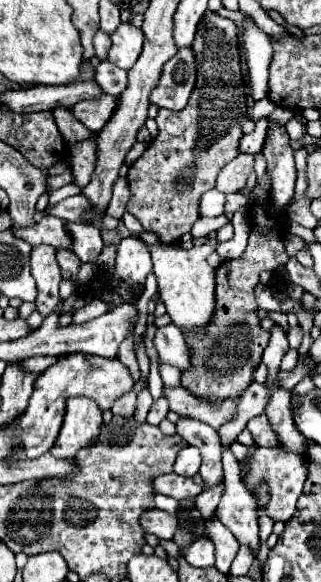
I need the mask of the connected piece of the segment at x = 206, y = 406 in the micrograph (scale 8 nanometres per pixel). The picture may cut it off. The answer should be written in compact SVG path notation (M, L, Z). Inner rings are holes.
M163 388L163 394L169 400L169 408L179 416L197 418L215 430L235 418L239 400L237 398L223 398L223 400L209 400L191 394L187 388Z

